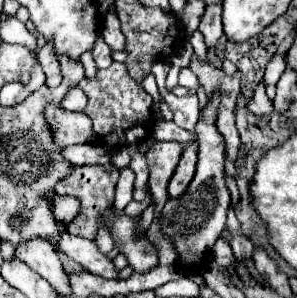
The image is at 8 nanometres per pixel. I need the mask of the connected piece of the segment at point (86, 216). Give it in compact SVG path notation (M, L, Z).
M105 163L105 165L75 166L71 169L71 173L67 177L63 177L63 179L57 181L57 185L55 185L57 193L75 195L81 201L79 219L67 225L69 233L75 233L75 235L85 237L85 239L95 239L95 235L97 235L97 217L99 217L101 211L105 211L105 209L109 209L113 205L117 179L119 179L117 169L109 163Z

